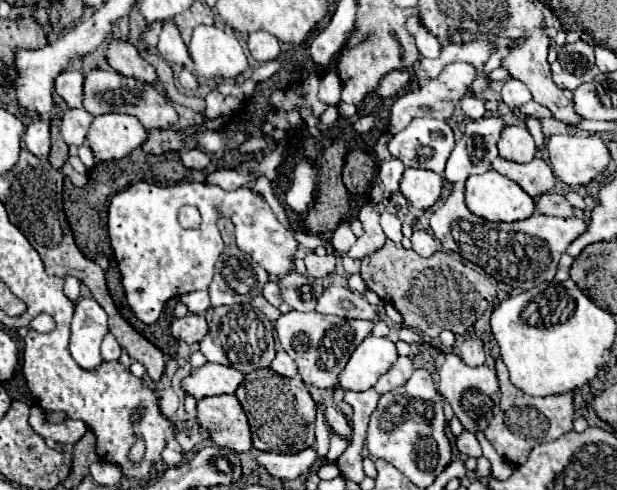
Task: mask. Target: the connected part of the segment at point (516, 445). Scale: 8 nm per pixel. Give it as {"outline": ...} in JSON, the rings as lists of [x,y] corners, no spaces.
{"outline":[[[497,361],[497,377],[501,387],[501,413],[489,423],[489,427],[485,429],[485,437],[489,439],[489,443],[495,447],[499,455],[503,455],[515,465],[523,465],[527,461],[529,451],[535,445],[555,441],[573,429],[575,407],[573,407],[573,397],[569,393],[531,397],[511,385],[509,373],[503,361]]]}

